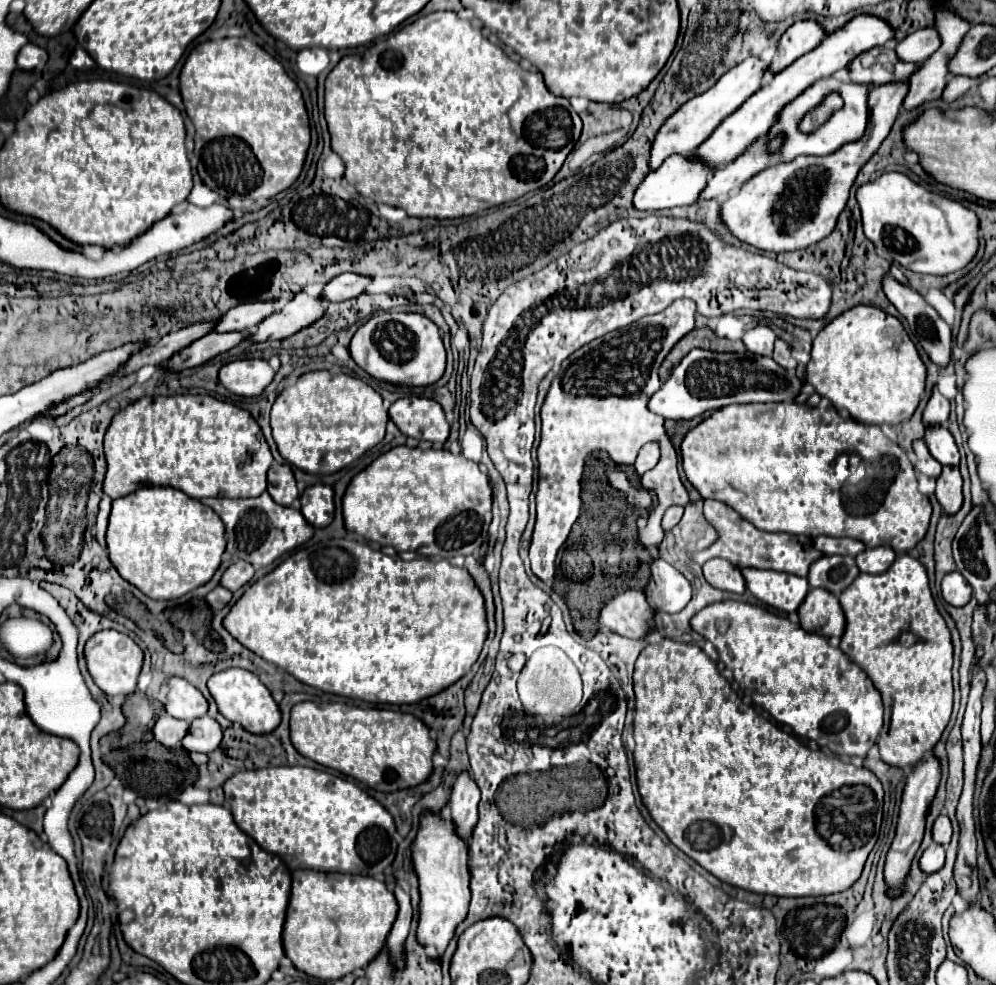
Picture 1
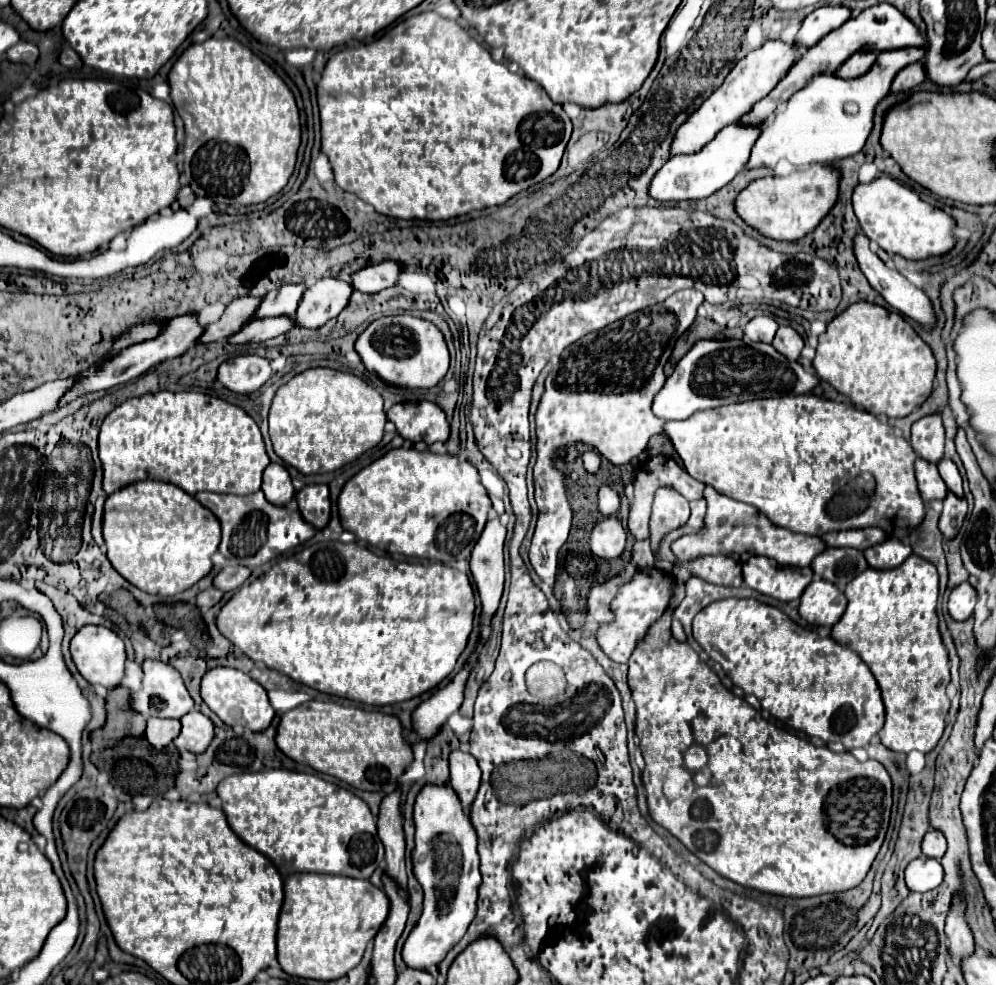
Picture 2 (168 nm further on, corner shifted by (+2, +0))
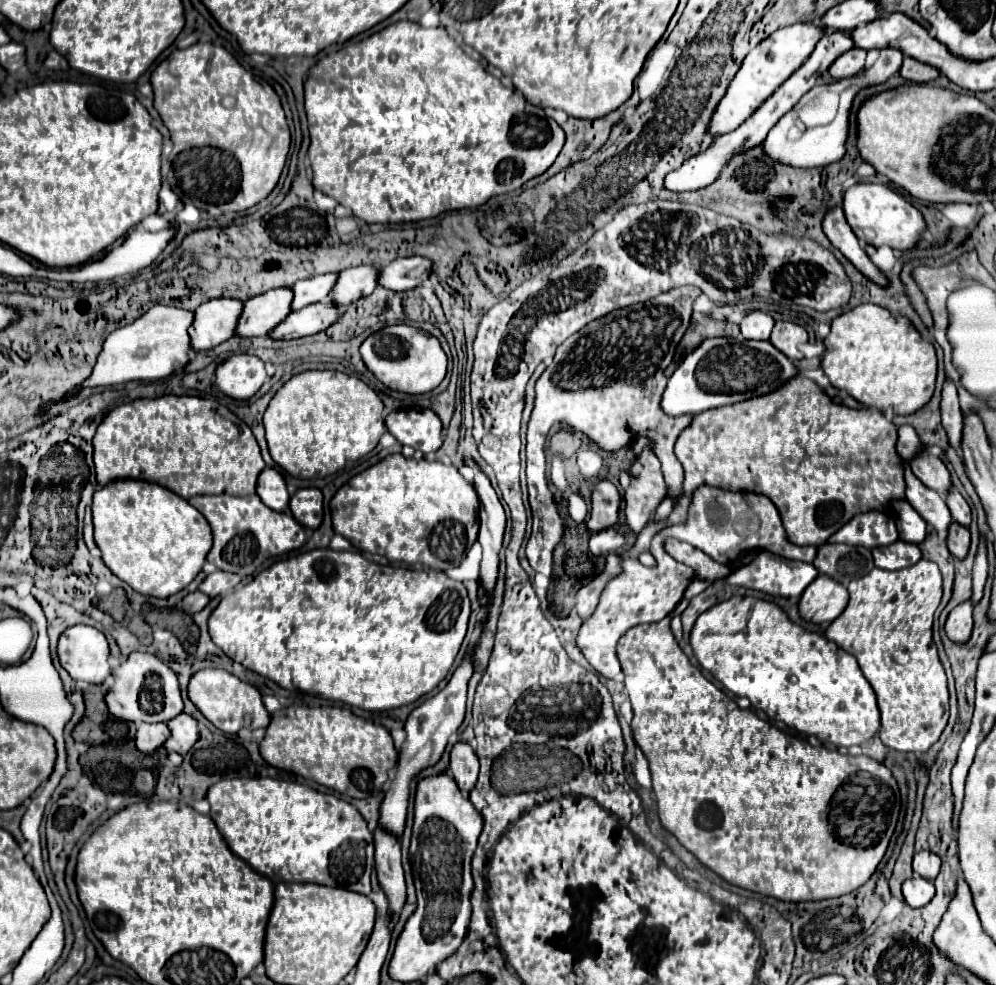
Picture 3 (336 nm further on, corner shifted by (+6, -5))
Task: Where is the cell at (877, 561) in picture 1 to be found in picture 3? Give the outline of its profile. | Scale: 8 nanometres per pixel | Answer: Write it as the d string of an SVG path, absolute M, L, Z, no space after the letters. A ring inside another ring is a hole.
M898 540L890 546L882 546L882 548L874 548L872 550L874 556L874 566L882 568L882 570L900 570L900 568L908 568L912 564L916 564L920 560L920 548L916 544Z

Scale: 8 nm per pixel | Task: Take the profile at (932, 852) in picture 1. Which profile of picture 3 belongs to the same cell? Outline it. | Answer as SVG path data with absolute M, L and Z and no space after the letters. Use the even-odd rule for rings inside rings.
M916 874L908 882L904 882L902 894L912 908L920 908L934 898L934 882L928 878L920 878Z

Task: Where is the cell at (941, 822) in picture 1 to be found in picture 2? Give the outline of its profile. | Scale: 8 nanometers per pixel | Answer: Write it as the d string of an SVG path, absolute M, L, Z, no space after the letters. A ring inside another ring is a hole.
M930 829L924 835L924 841L922 841L922 855L940 861L944 857L944 853L946 853L946 839L944 839L944 835Z

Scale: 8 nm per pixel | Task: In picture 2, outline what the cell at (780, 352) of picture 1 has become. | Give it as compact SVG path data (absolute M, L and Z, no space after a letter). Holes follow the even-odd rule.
M780 325L776 331L776 337L772 341L774 349L780 351L784 357L788 359L798 359L800 351L804 347L804 339L796 333L796 329L792 329L790 325Z

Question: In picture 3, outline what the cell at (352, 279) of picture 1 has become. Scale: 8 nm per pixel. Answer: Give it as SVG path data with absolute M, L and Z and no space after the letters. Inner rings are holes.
M422 256L400 258L400 264L388 264L380 268L378 286L392 292L412 290L428 278L428 272L430 272L428 258L422 258Z

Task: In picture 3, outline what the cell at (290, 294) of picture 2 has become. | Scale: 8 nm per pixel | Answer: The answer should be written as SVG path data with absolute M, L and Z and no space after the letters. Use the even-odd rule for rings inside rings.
M324 274L324 276L314 276L302 282L296 282L292 286L294 298L292 298L292 310L300 310L304 306L322 302L328 298L330 288L334 286L338 274Z

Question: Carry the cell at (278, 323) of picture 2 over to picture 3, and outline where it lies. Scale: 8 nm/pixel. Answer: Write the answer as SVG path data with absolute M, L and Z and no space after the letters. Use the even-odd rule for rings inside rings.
M328 300L310 304L302 310L288 314L288 318L284 318L284 322L280 322L280 326L276 326L276 330L272 330L272 334L268 334L268 336L272 340L292 340L292 338L310 336L310 334L322 332L330 324L334 324L338 314L340 314L340 310Z

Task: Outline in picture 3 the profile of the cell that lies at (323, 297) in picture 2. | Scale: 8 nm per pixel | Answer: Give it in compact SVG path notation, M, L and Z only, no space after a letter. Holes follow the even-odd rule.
M356 266L340 272L340 278L336 280L336 290L328 296L336 306L348 306L350 302L372 294L376 288L376 274L378 270L372 266Z

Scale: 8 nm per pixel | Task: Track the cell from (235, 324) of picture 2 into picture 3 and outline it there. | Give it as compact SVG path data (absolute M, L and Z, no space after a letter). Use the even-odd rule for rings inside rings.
M276 288L260 296L248 298L244 302L244 314L240 314L238 318L236 336L250 338L268 334L278 322L282 322L290 314L290 302L290 288Z

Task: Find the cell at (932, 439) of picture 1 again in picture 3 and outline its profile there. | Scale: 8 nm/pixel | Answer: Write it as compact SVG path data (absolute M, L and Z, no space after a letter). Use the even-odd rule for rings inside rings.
M952 486L952 490L948 490L946 504L948 504L950 512L952 512L952 518L958 524L962 524L962 526L968 526L970 524L970 506L962 498L962 494L956 490L956 486Z

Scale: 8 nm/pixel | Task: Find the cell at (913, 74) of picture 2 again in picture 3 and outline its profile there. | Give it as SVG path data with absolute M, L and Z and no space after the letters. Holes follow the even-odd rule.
M910 56L904 58L904 64L900 68L900 76L908 82L916 82L916 84L924 84L924 82L930 82L930 80L936 80L938 78L938 70L928 66L928 64L922 64L918 60L912 60Z

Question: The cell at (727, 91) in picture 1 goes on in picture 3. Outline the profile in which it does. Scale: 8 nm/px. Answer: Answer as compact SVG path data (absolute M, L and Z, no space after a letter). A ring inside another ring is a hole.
M794 24L776 30L772 36L768 36L764 42L760 42L742 62L740 70L736 72L734 80L730 82L722 102L716 106L710 124L708 124L708 134L710 136L722 136L728 130L736 130L744 120L748 120L756 108L760 108L768 96L772 96L782 82L786 82L802 64L804 60L812 54L814 46L822 38L824 30L816 24Z

